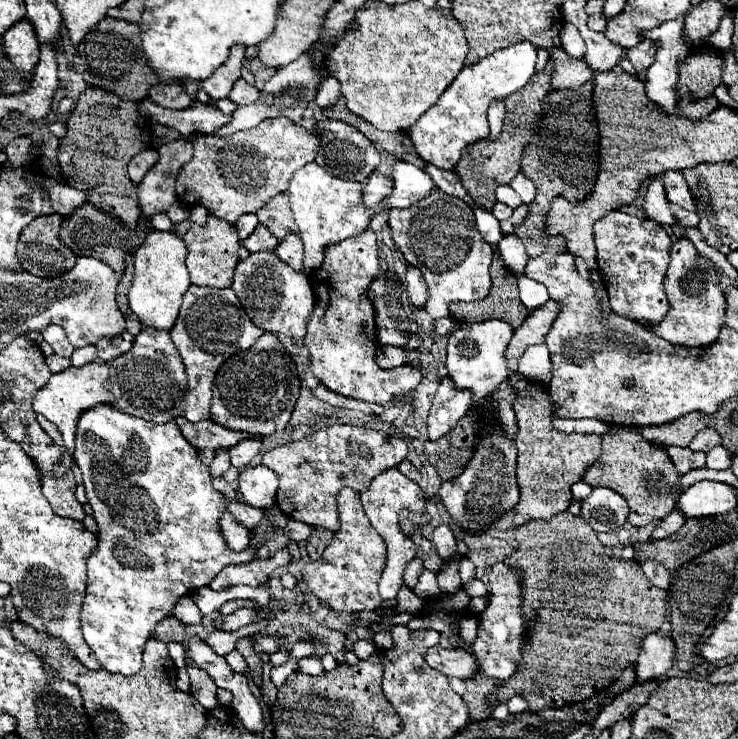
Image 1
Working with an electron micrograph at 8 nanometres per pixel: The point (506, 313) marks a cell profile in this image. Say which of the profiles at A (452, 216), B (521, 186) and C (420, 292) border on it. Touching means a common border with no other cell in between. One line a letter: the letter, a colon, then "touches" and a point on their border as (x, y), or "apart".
A: touches (490, 286)
B: apart
C: apart

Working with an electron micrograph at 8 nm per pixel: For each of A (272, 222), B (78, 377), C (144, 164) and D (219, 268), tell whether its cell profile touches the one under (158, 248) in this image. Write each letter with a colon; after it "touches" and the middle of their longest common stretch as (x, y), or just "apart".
A: apart
B: touches (156, 329)
C: apart
D: touches (186, 254)

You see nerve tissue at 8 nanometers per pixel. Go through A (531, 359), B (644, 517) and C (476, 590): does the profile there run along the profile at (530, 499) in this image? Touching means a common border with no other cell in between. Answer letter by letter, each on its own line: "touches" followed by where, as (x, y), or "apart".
A: touches (535, 380)
B: touches (597, 457)
C: apart

